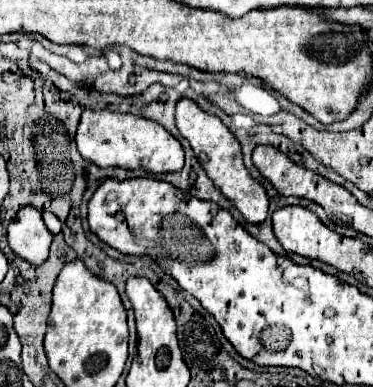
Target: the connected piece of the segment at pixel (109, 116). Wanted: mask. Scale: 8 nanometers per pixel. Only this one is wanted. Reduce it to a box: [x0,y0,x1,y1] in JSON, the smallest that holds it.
[76,110,184,174]

